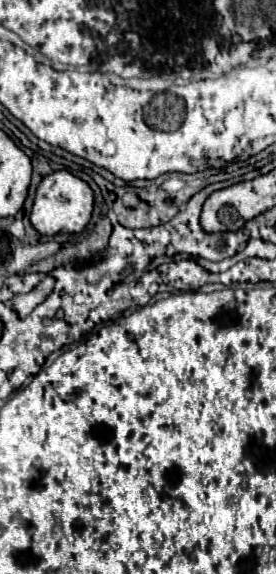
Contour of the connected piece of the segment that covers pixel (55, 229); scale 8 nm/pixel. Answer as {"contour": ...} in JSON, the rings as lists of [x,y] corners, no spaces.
{"contour":[[[59,170],[41,180],[31,210],[31,224],[41,236],[55,236],[59,232],[79,234],[89,224],[91,212],[93,212],[93,190],[89,188],[89,184],[67,170]]]}

